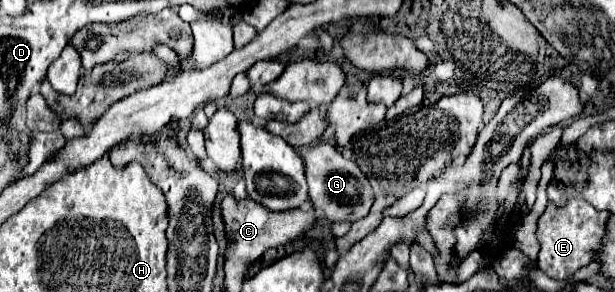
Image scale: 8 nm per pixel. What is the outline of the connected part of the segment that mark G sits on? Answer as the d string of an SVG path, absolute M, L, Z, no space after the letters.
M322 141L300 149L306 181L308 181L308 195L310 203L318 213L324 213L330 221L358 221L366 217L374 203L374 191L366 179L366 175L358 169L358 165L350 159L344 159L336 147Z

